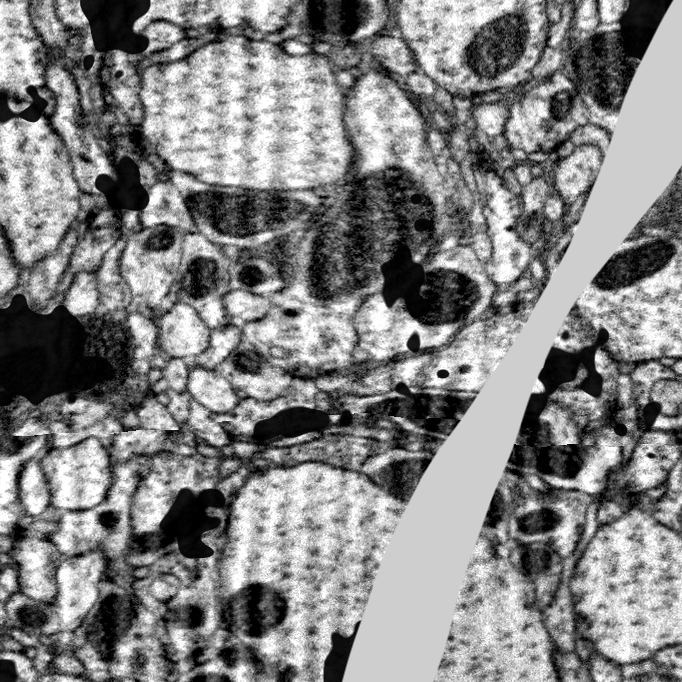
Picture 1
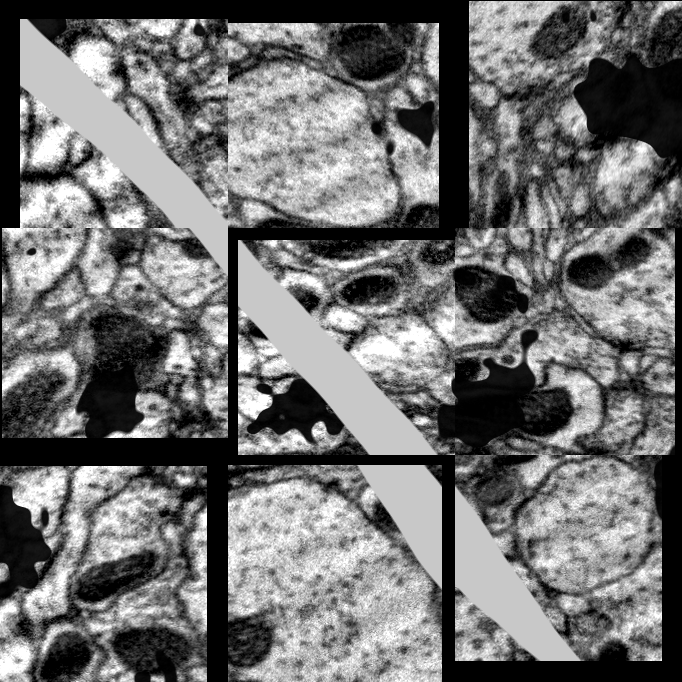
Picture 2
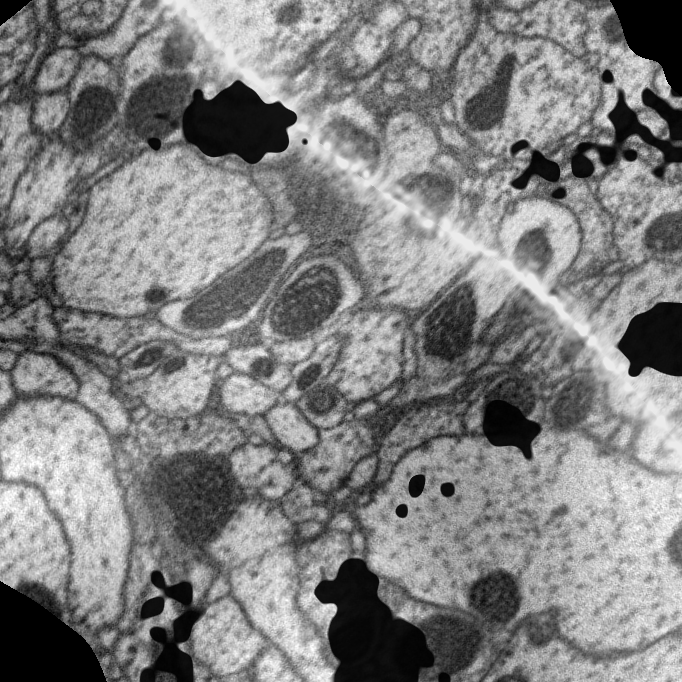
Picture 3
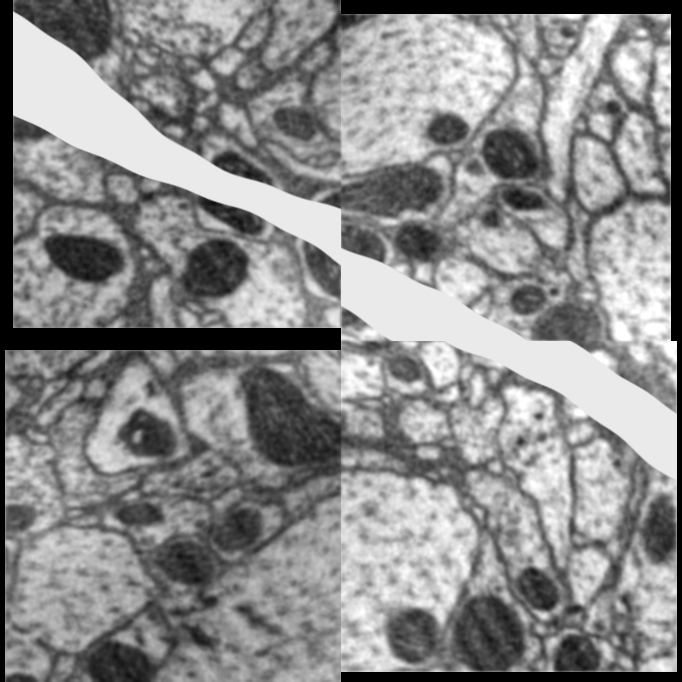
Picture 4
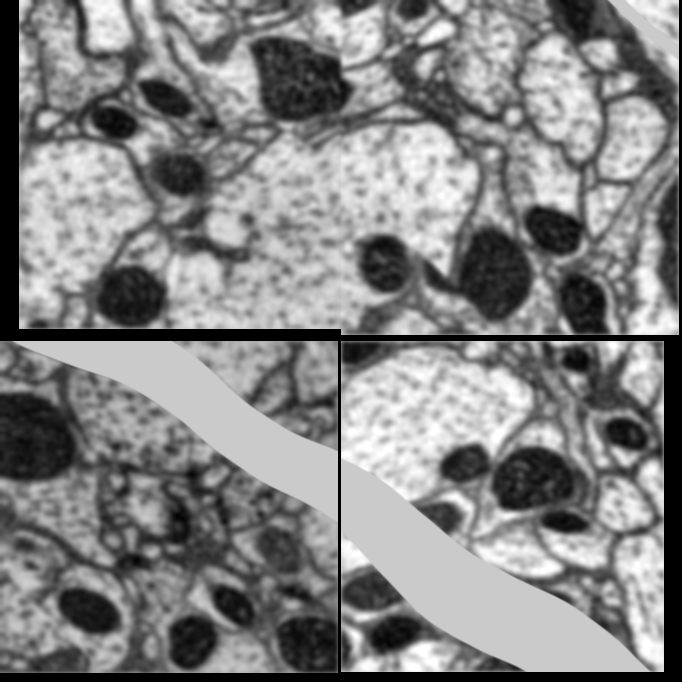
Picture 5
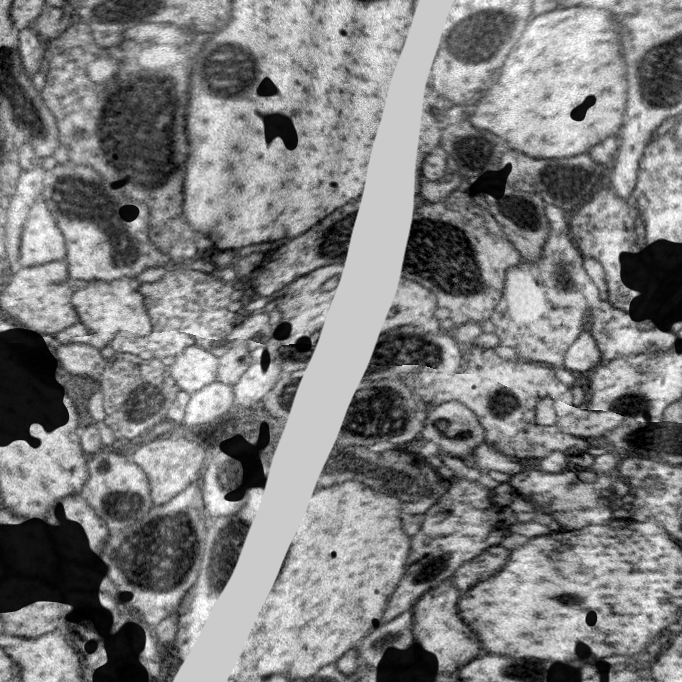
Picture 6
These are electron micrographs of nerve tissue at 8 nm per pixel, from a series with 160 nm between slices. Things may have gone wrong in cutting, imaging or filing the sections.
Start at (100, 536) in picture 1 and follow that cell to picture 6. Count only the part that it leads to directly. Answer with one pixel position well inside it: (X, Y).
(43, 241)

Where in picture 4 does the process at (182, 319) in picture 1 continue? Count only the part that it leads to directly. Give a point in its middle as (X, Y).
(457, 282)

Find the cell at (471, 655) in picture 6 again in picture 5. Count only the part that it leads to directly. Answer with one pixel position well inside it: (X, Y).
(320, 369)

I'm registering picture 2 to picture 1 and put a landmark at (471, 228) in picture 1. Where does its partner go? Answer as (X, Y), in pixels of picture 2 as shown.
(493, 238)

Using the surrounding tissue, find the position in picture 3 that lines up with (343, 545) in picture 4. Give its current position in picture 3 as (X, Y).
(466, 494)

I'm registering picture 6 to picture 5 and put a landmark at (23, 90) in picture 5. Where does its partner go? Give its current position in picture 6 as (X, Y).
(647, 186)

